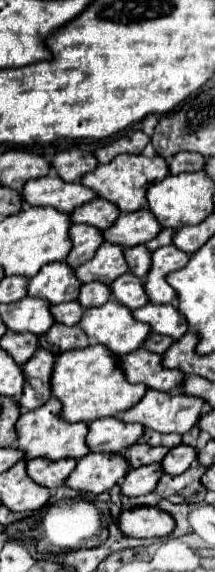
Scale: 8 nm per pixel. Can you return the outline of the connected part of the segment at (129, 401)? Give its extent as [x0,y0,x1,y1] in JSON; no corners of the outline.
[52,344,146,422]

